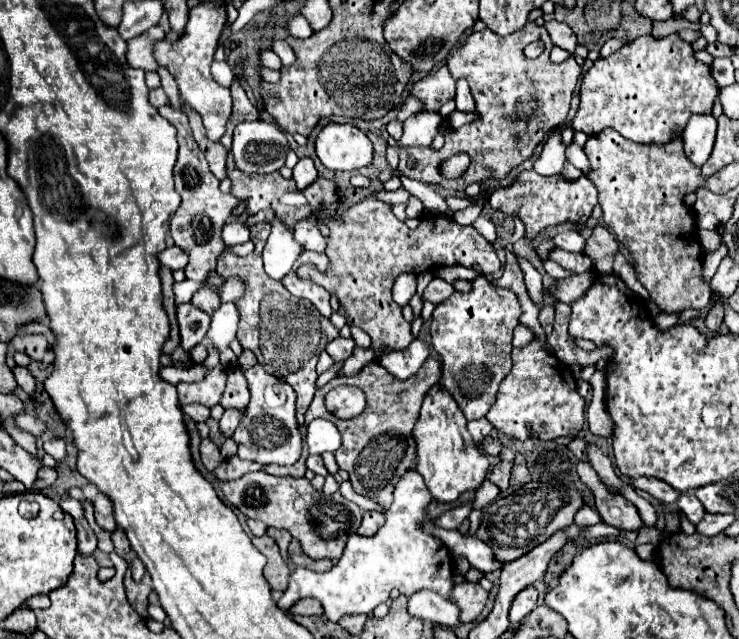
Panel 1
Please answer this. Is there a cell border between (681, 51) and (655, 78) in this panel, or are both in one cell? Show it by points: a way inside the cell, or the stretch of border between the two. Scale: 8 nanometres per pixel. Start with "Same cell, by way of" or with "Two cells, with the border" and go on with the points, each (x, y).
Same cell, by way of (664, 60)

